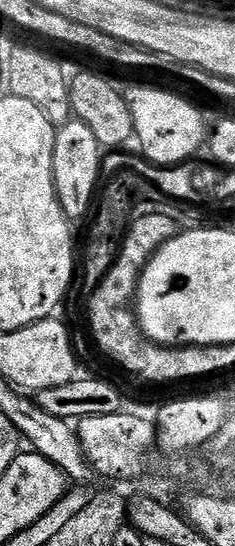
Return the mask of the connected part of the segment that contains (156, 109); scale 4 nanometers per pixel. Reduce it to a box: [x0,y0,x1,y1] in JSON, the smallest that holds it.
[123,84,209,166]

